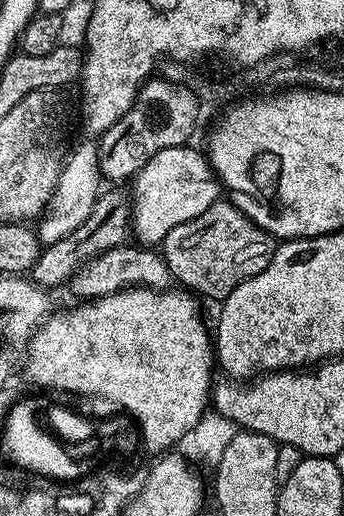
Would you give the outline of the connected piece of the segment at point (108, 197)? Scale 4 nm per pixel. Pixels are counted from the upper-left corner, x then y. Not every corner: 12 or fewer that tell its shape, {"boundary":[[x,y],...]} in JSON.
{"boundary":[[104,191],[72,234],[44,247],[29,276],[66,285],[81,265],[126,244],[128,193]]}

